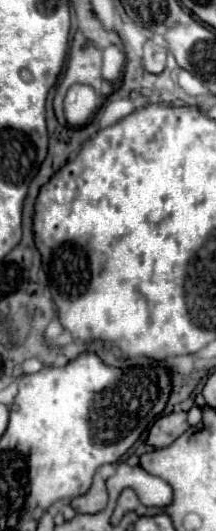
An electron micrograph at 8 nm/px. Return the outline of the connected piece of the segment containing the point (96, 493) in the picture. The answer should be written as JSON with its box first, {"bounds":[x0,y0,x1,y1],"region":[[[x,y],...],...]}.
{"bounds":[71,473,107,513],"region":[[[99,473],[93,477],[93,485],[85,495],[71,499],[71,507],[77,513],[99,513],[105,509],[105,505],[107,505],[107,489],[105,479]]]}

